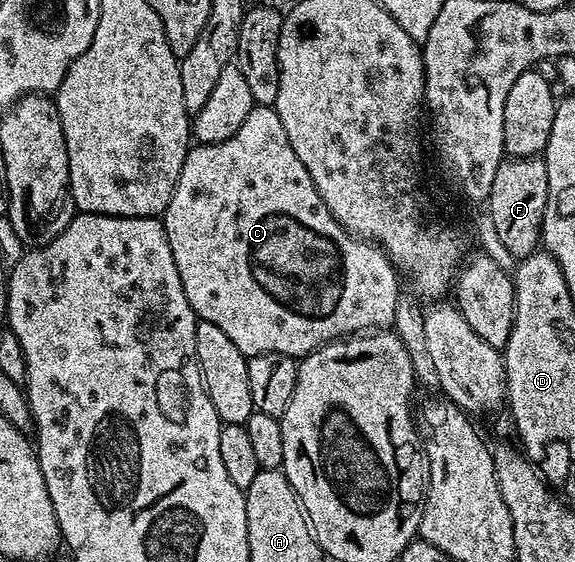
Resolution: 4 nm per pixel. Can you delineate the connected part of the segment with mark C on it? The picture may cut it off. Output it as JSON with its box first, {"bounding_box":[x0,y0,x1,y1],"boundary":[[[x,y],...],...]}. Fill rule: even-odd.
{"bounding_box":[162,106,401,357],"boundary":[[[253,106],[252,112],[246,117],[246,121],[242,121],[238,133],[234,133],[234,137],[226,137],[226,141],[222,141],[221,143],[196,143],[195,145],[189,146],[186,161],[182,161],[182,173],[178,173],[178,185],[170,197],[168,208],[164,210],[162,222],[164,224],[164,232],[166,233],[166,241],[170,241],[170,253],[174,253],[174,265],[178,265],[178,277],[182,281],[182,289],[186,293],[186,301],[190,301],[197,320],[218,325],[218,329],[222,329],[222,333],[226,333],[226,337],[230,337],[230,341],[234,341],[234,345],[238,345],[238,349],[243,355],[286,353],[287,355],[303,357],[312,351],[317,351],[317,349],[324,346],[324,344],[337,339],[352,337],[357,333],[368,333],[373,329],[388,329],[393,326],[391,323],[395,321],[396,310],[400,307],[401,280],[398,278],[396,268],[393,267],[392,262],[388,260],[388,256],[384,254],[384,251],[380,247],[374,243],[361,241],[357,239],[356,236],[348,234],[348,230],[333,217],[330,213],[330,209],[326,209],[326,201],[322,201],[318,189],[314,189],[314,181],[310,177],[310,173],[306,173],[306,165],[302,165],[302,161],[298,161],[298,153],[294,153],[294,145],[290,145],[290,137],[286,137],[286,129],[282,129],[282,121],[278,117],[275,107]]]}

